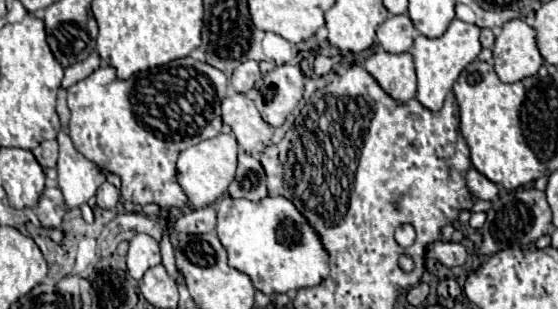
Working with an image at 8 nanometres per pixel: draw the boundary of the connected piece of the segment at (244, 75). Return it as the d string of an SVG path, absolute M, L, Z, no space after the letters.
M247 60L247 62L243 62L241 66L235 68L233 78L231 78L231 86L233 86L237 92L245 94L245 92L249 92L249 90L255 86L257 80L261 80L259 64L257 64L255 60Z

